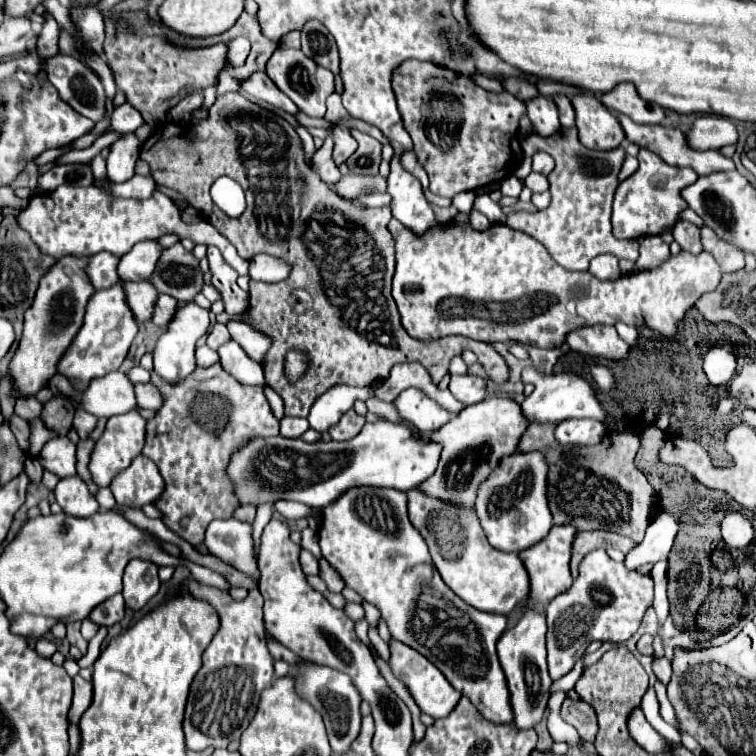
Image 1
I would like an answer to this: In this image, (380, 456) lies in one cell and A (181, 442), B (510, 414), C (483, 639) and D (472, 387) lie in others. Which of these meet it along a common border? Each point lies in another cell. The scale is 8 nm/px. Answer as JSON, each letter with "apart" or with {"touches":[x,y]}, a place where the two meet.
{"A":{"touches":[230,456]},"B":{"touches":[437,463]},"C":{"touches":[362,486]},"D":"apart"}

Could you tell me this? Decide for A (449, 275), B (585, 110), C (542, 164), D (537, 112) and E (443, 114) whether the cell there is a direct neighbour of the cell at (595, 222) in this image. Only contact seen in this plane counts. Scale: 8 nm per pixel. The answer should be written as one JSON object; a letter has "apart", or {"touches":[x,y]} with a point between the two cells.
{"A":{"touches":[545,248]},"B":{"touches":[595,149]},"C":{"touches":[549,156]},"D":{"touches":[549,135]},"E":{"touches":[521,146]}}

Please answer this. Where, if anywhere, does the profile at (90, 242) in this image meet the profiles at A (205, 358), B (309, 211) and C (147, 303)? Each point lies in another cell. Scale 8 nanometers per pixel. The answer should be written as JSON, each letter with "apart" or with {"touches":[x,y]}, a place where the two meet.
{"A":"apart","B":{"touches":[225,238]},"C":"apart"}

